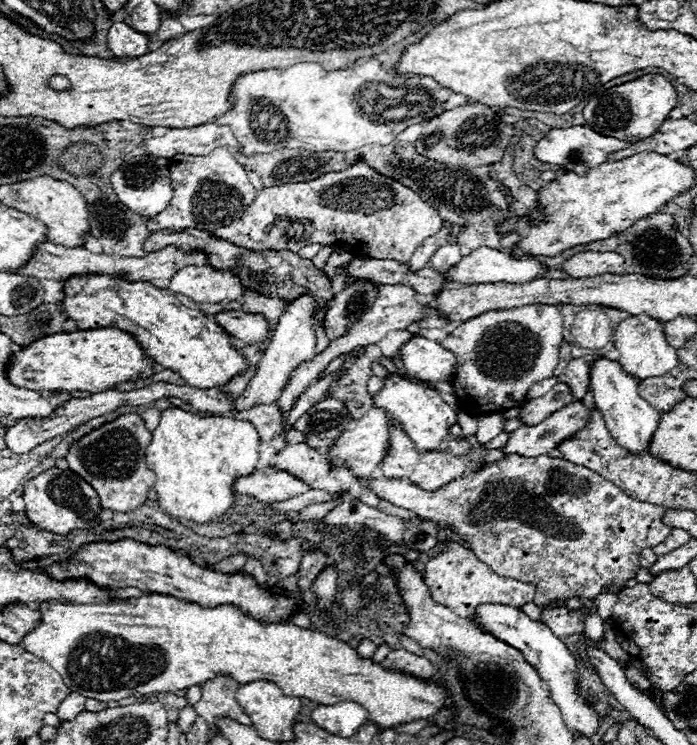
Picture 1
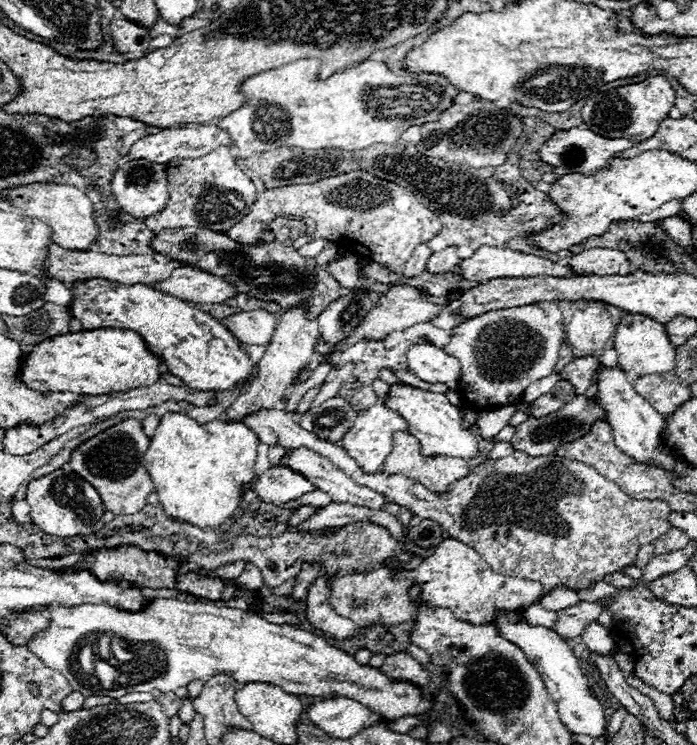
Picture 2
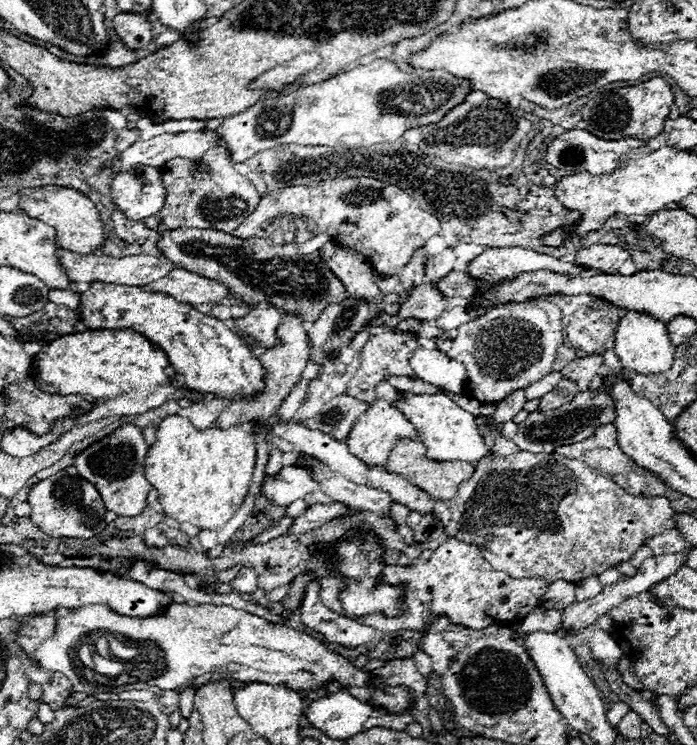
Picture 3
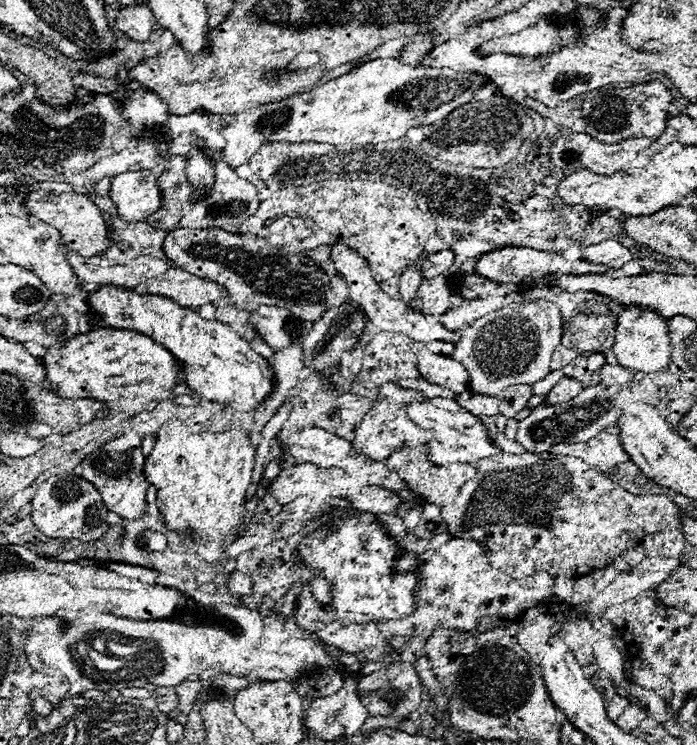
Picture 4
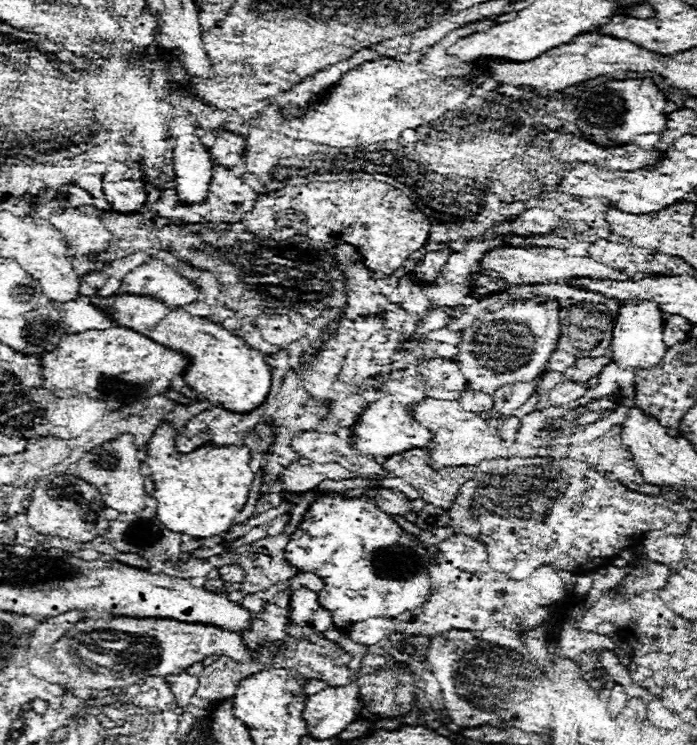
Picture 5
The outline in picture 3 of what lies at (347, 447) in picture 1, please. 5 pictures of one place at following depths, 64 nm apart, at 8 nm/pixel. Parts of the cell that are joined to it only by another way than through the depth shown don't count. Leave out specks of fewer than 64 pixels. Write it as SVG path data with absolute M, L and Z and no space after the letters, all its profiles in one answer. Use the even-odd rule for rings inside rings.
M388 382L378 384L376 386L376 402L370 404L368 410L358 416L356 424L352 426L350 434L344 440L348 444L348 450L354 456L360 456L360 460L364 460L368 464L368 468L382 466L386 462L388 454L392 452L398 438L408 438L408 436L414 438L416 436L416 430L412 428L412 424L402 416L400 410L394 408L396 398L398 398L398 392L396 392L394 386L390 386Z

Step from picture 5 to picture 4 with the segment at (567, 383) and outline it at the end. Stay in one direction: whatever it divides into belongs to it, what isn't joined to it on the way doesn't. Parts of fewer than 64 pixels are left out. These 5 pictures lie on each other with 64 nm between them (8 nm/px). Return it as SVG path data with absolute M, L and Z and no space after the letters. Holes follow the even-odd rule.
M562 378L548 394L546 394L546 406L556 406L556 404L562 404L562 402L568 402L568 400L572 400L578 392L582 390L582 386L576 382L576 380L572 380L572 378Z

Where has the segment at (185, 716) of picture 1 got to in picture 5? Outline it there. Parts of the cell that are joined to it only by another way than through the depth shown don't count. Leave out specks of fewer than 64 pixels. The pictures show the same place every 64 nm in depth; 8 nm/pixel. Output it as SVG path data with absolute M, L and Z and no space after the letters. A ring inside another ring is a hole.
M180 674L180 676L174 676L168 680L172 692L176 694L176 704L180 708L186 708L192 700L192 696L196 694L198 690L198 676L194 674Z

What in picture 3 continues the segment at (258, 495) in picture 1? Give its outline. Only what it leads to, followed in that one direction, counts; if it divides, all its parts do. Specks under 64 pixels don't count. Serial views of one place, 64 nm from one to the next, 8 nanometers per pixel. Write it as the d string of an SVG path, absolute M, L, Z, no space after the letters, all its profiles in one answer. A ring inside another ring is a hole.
M284 466L276 474L264 476L260 492L262 496L266 496L268 502L286 508L314 490L316 490L316 482L310 478L310 472L306 468Z

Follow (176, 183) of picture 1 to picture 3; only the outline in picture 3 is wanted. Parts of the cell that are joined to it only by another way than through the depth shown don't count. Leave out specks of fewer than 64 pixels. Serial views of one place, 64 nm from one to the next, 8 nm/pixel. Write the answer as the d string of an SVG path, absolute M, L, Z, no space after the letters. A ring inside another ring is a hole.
M226 146L210 148L198 162L182 158L170 160L162 168L162 180L168 192L168 200L156 216L144 220L144 224L156 232L170 228L212 228L230 234L236 224L250 216L260 200L254 184L246 176L236 172ZM200 164L204 164L204 170L200 168Z

